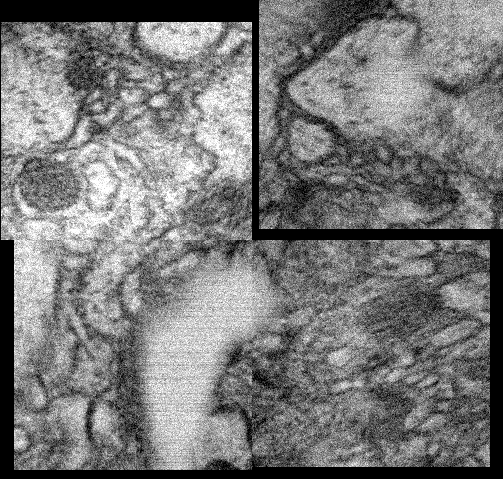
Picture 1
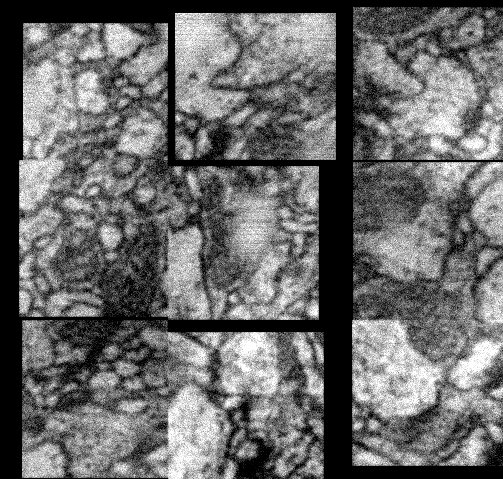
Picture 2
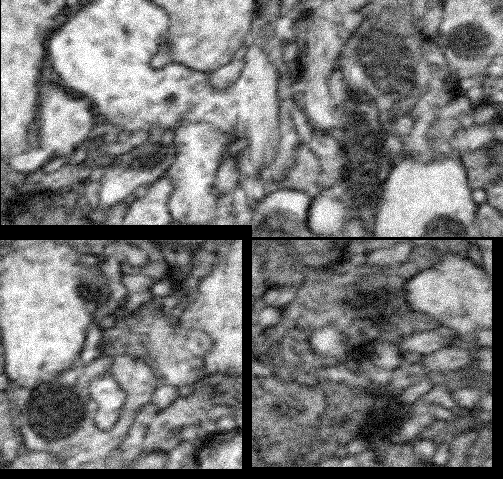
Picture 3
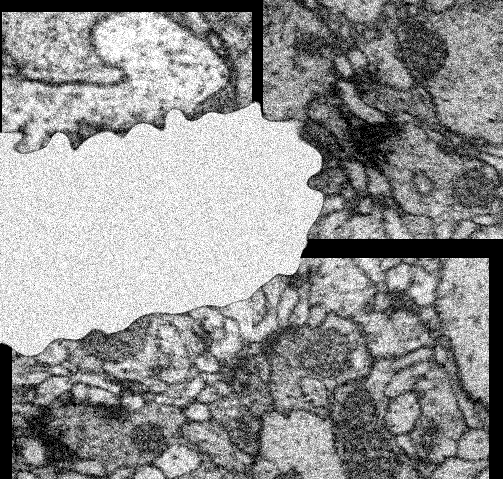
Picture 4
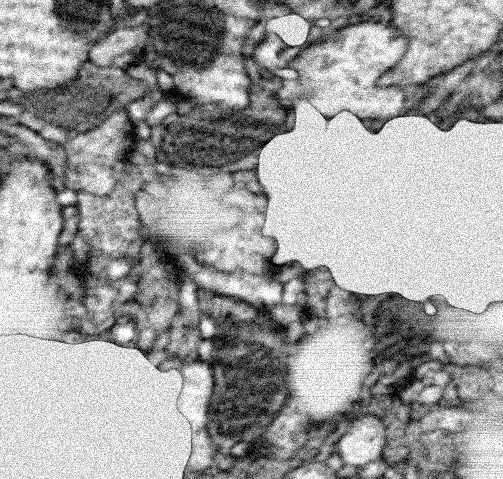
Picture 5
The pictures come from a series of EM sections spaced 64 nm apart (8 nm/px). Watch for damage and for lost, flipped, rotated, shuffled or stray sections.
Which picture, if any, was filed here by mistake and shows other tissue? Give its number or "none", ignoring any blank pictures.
none

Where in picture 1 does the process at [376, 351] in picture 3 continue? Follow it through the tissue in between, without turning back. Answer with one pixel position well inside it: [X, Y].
[406, 358]

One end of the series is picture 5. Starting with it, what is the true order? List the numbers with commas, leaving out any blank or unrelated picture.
5, 2, 4, 1, 3

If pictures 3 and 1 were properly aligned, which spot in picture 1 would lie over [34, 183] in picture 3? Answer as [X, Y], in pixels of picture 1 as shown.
[314, 172]

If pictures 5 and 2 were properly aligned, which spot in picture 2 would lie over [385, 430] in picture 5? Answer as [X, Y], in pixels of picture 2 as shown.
[72, 447]

